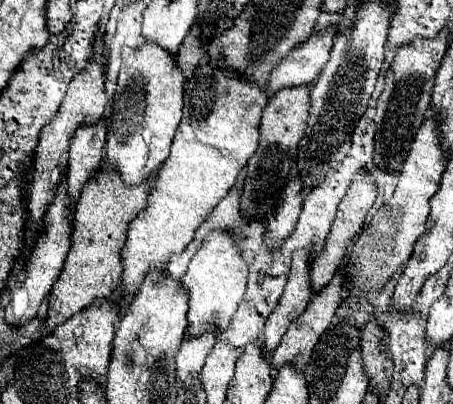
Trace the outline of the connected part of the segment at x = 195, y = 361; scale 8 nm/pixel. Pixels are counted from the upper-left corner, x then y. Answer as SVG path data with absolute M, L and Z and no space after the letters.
M209 326L205 330L205 334L201 336L191 336L191 338L185 338L177 356L175 356L175 362L177 362L177 380L181 384L197 384L197 374L201 372L203 364L205 364L205 358L207 354L211 352L215 340L217 340L217 328L215 326Z

